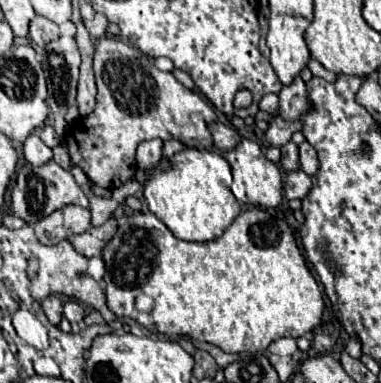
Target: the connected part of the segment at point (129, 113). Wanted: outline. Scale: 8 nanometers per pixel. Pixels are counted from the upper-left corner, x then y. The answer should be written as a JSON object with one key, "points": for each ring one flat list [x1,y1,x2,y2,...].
{"points":[[101,37,97,47,95,47,95,59,93,59,93,69,95,69,95,81,97,81,97,107,91,117,81,119,85,127,85,135,81,133,67,133,67,149,71,155,71,161,79,165,87,177,105,189,115,189,121,187,123,183,129,181,129,173,135,171,135,151,141,141,147,139,177,139,187,147,193,149,211,149,213,147,213,137,209,133,209,123,217,121,217,115,213,107,197,93,187,87,183,87,173,73,163,73,155,67,153,57,147,57,143,51,127,45,121,39,115,37]]}

